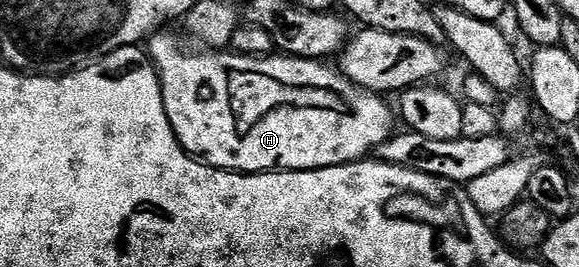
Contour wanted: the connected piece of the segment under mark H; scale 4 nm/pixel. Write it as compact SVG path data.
M158 33L149 40L148 43L148 54L153 62L154 67L158 71L158 80L162 83L162 96L164 97L164 109L168 113L168 121L172 125L172 129L176 133L176 137L180 141L180 145L188 152L190 155L195 156L207 163L211 167L219 167L221 171L237 171L239 173L245 173L248 175L261 175L267 171L312 171L321 170L325 167L338 167L341 163L356 163L367 158L366 155L373 152L380 144L384 141L391 139L391 136L395 134L396 128L394 128L394 119L396 123L396 115L390 112L390 107L385 103L383 96L381 94L365 91L360 85L356 85L348 78L348 76L342 74L341 70L337 66L329 67L331 64L326 61L319 61L316 59L297 59L295 55L284 55L281 53L275 53L273 55L267 55L265 57L259 57L256 55L235 55L233 53L227 53L225 50L221 51L211 51L207 50L205 53L199 53L197 50L185 51L184 48L178 44L178 39L174 35L162 35L163 33Z

